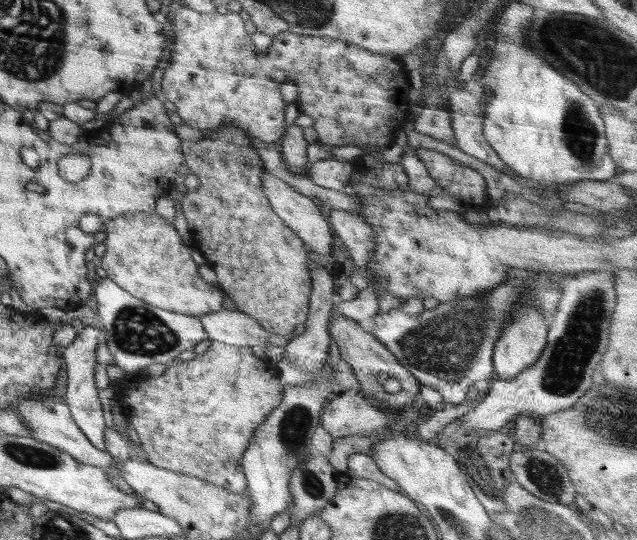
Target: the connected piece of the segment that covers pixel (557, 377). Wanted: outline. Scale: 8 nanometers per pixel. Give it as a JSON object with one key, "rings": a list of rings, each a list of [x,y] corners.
{"rings":[[[586,270],[583,272],[577,272],[571,275],[564,275],[561,279],[561,296],[556,306],[556,313],[552,315],[549,320],[549,329],[547,333],[547,345],[544,347],[544,351],[542,351],[542,355],[540,355],[540,359],[536,360],[530,367],[524,369],[524,373],[520,373],[518,377],[514,377],[514,379],[510,379],[510,381],[498,381],[497,379],[492,379],[491,388],[489,392],[481,395],[481,398],[474,403],[470,403],[471,407],[468,412],[466,411],[462,414],[458,419],[463,423],[463,428],[467,430],[474,430],[477,432],[480,431],[488,431],[488,430],[496,430],[506,425],[506,423],[510,422],[516,415],[526,412],[532,412],[534,414],[543,416],[550,415],[551,413],[556,413],[562,411],[563,409],[568,409],[575,405],[575,403],[592,387],[593,384],[593,375],[595,370],[597,369],[597,365],[601,363],[602,356],[607,352],[608,348],[608,336],[610,336],[609,328],[610,328],[610,320],[612,320],[612,313],[614,312],[614,307],[616,305],[617,295],[615,290],[615,273],[610,270]]]}

